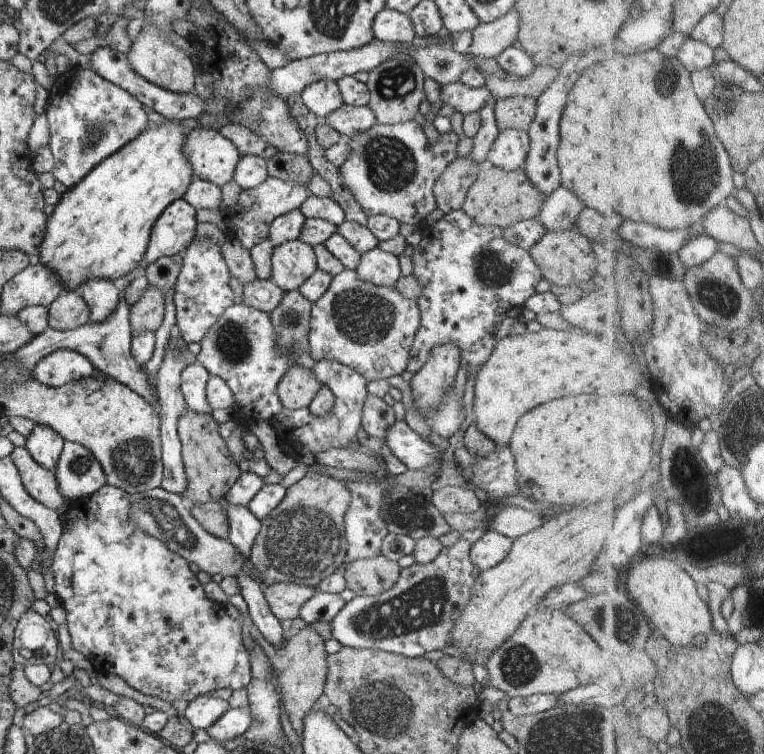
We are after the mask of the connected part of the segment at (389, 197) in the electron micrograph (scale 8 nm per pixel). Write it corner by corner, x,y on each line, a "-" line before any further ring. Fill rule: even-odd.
412,119
395,125
376,122
367,131
347,139
350,152
338,171
367,217
388,215
400,224
418,225
437,208
432,188
448,163
457,157
459,139
454,131
441,134
439,141
430,144
422,127

